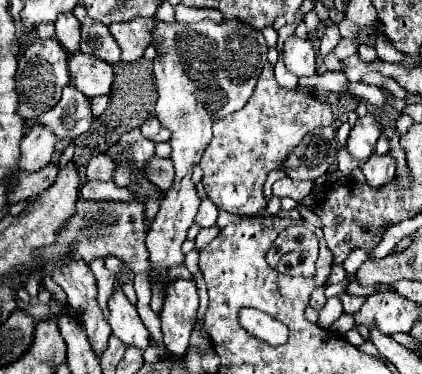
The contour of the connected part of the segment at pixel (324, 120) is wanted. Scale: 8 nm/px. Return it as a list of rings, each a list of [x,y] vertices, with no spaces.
[[[267,62],[247,104],[231,116],[219,120],[219,124],[213,128],[213,140],[201,158],[203,186],[209,200],[217,208],[239,216],[255,216],[263,212],[267,206],[263,194],[267,174],[287,160],[291,150],[309,130],[331,124],[333,112],[325,98],[279,86],[273,76],[273,64]]]

